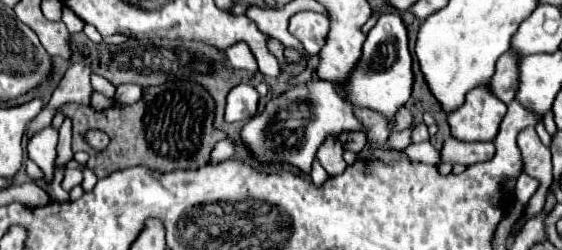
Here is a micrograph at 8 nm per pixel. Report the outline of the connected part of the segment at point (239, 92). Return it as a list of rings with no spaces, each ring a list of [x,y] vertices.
[[[240,83],[228,95],[224,119],[228,123],[246,121],[246,119],[256,115],[256,109],[258,109],[258,91],[254,87],[250,87],[250,85]]]

